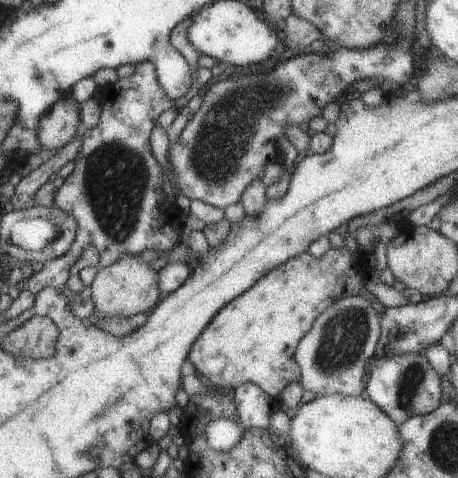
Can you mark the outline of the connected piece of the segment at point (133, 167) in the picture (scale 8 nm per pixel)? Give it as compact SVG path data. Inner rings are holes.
M192 16L180 22L171 31L170 41L189 63L193 77L192 87L182 97L170 99L165 94L165 88L159 84L155 64L151 62L137 63L135 65L136 71L132 75L121 77L119 81L102 90L100 101L103 112L101 111L100 121L97 126L87 129L81 137L82 147L77 158L74 160L75 168L65 179L63 185L56 190L54 206L60 208L65 214L73 216L76 220L75 238L73 244L63 256L44 262L41 271L34 272L29 277L27 288L34 295L45 287L59 289L62 295L66 296L73 314L81 318L88 318L89 320L94 320L95 318L92 291L91 289L87 289L80 293L74 293L66 282L70 277L71 267L78 261L86 246L94 246L98 250L100 261L96 265L96 269L100 271L116 263L122 256L138 256L143 250L165 252L177 244L176 236L168 230L170 220L167 218L167 212L163 210L165 204L167 204L167 195L170 192L163 190L163 168L161 168L161 165L157 162L153 154L152 146L150 145L150 136L153 128L157 125L157 118L159 118L162 112L182 109L193 96L199 94L199 90L201 90L203 85L197 79L197 69L200 68L197 65L199 64L197 60L199 60L202 54L188 39L188 28L191 21Z

